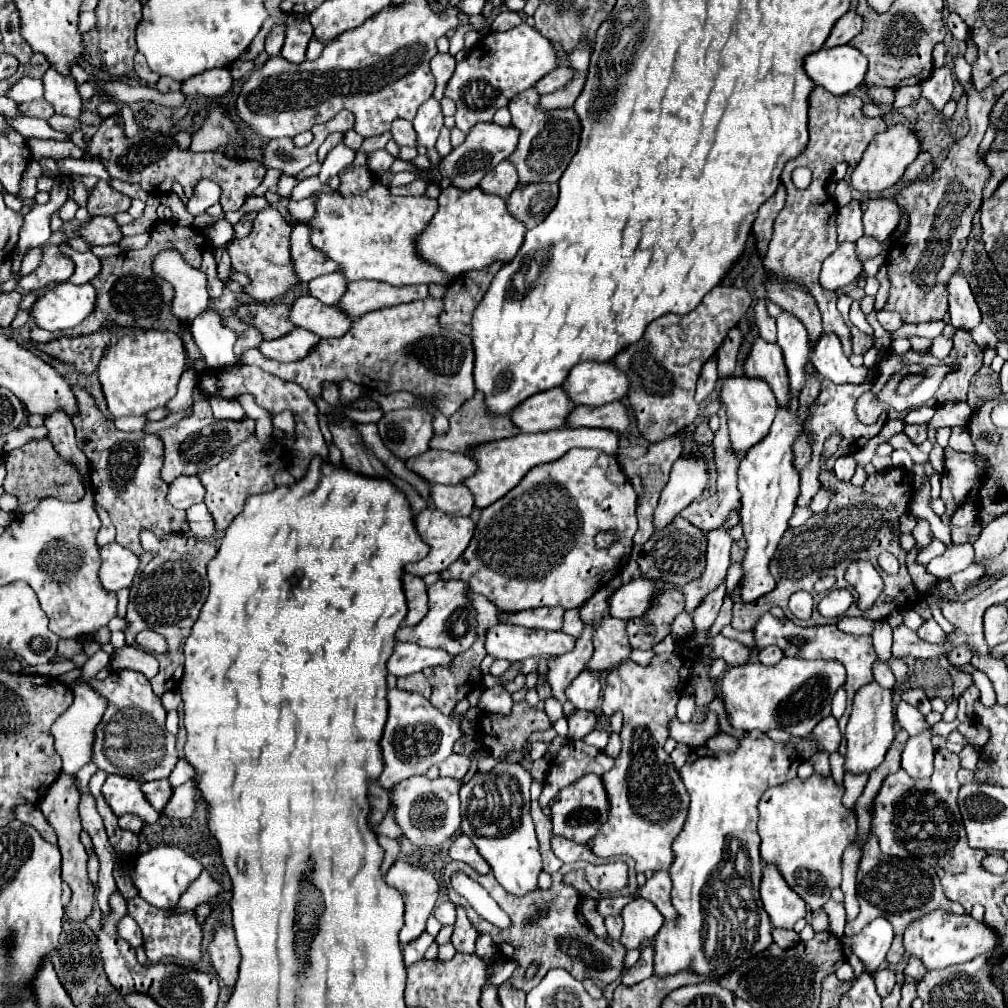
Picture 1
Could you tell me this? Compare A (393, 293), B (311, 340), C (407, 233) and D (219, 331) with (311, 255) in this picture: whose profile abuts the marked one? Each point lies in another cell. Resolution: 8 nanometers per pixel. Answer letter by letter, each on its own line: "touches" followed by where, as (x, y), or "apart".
A: apart
B: apart
C: touches (320, 249)
D: apart

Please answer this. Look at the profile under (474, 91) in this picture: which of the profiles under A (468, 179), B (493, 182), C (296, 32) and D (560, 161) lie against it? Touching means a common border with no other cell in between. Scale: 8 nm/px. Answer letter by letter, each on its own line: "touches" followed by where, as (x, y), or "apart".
A: touches (477, 124)
B: apart
C: apart
D: touches (519, 92)

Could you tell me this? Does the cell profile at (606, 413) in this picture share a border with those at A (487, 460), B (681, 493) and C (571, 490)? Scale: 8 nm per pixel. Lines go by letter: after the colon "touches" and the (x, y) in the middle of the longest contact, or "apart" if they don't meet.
A: touches (596, 427)
B: apart
C: apart

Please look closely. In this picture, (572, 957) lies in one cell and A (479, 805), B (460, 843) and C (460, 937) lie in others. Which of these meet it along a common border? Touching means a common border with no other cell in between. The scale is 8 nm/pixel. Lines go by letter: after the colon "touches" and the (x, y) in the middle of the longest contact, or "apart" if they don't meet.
A: touches (508, 891)
B: touches (470, 866)
C: touches (467, 918)

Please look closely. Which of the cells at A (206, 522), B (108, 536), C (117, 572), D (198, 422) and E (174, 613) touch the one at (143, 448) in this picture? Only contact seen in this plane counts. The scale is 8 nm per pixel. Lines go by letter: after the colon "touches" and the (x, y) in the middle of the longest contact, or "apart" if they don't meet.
A: touches (188, 523)
B: touches (110, 520)
C: touches (127, 548)
D: touches (164, 460)
E: touches (158, 536)

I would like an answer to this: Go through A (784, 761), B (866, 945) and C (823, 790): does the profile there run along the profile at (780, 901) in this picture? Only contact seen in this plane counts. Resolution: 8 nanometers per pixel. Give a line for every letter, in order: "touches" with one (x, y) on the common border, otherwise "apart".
A: touches (761, 900)
B: apart
C: touches (787, 884)

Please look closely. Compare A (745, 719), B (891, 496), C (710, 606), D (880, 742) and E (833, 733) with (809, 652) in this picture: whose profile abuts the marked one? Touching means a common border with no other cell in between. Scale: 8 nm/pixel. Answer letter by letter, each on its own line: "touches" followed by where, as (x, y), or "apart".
A: touches (822, 659)
B: touches (759, 618)
C: apart
D: touches (853, 700)
E: touches (838, 726)

